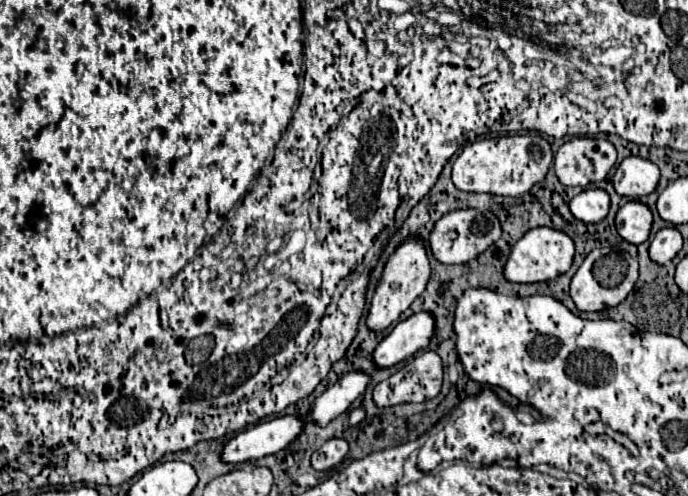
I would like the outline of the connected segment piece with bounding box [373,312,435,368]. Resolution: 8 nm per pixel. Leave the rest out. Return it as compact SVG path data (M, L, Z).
M419 312L399 322L375 348L373 362L377 368L391 368L429 344L433 334L433 316Z

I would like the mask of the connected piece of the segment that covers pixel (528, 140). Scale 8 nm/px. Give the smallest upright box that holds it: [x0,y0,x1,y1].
[453,134,553,196]

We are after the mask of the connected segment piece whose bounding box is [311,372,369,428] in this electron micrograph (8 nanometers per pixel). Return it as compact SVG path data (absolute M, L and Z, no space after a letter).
M349 372L337 384L329 386L311 404L311 418L317 426L325 428L331 420L341 416L353 400L357 400L367 388L369 376L363 372Z

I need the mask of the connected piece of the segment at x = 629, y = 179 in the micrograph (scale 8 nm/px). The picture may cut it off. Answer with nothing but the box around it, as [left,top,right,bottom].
[613,156,659,198]

